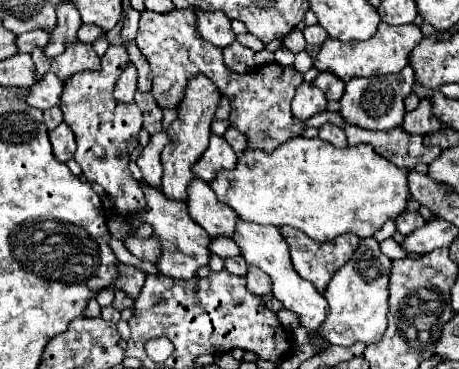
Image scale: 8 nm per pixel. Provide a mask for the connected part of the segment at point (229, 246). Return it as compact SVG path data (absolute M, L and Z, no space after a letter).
M219 237L213 240L209 245L209 249L218 254L223 260L240 255L240 249L236 246L236 243L226 237Z

